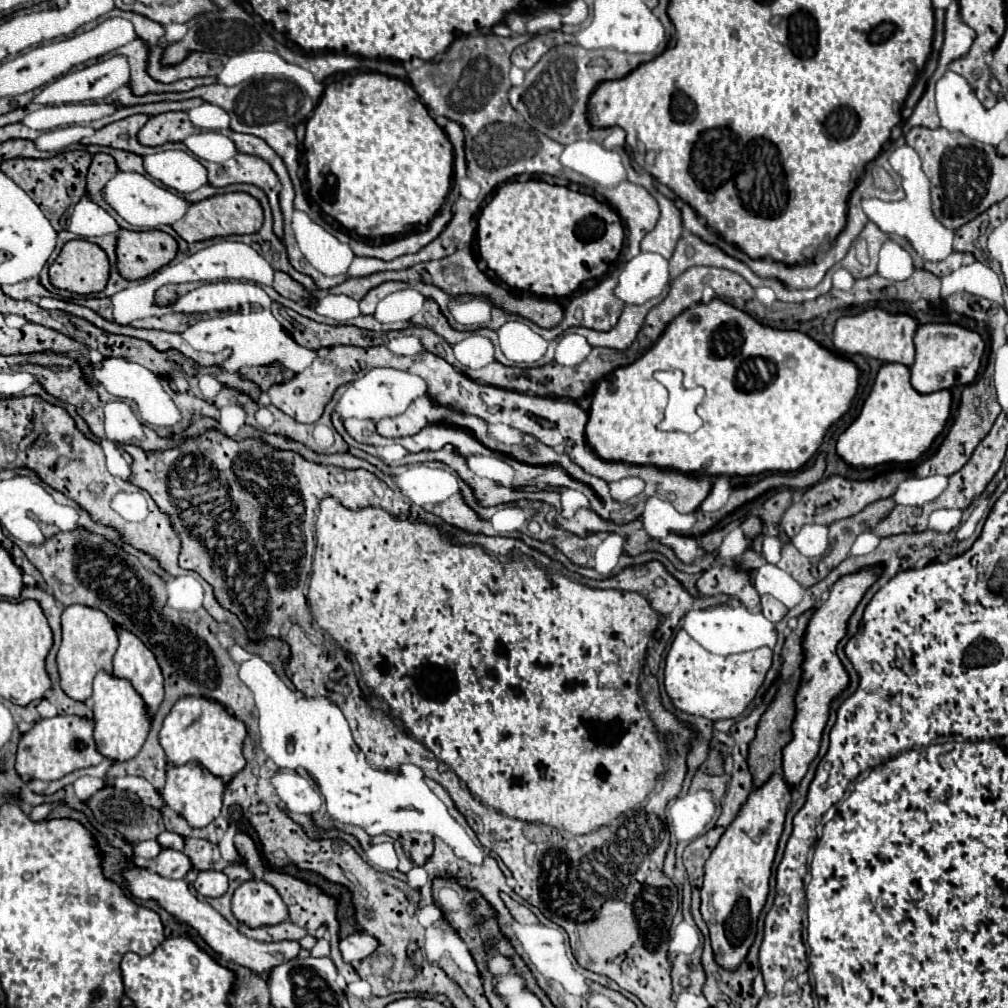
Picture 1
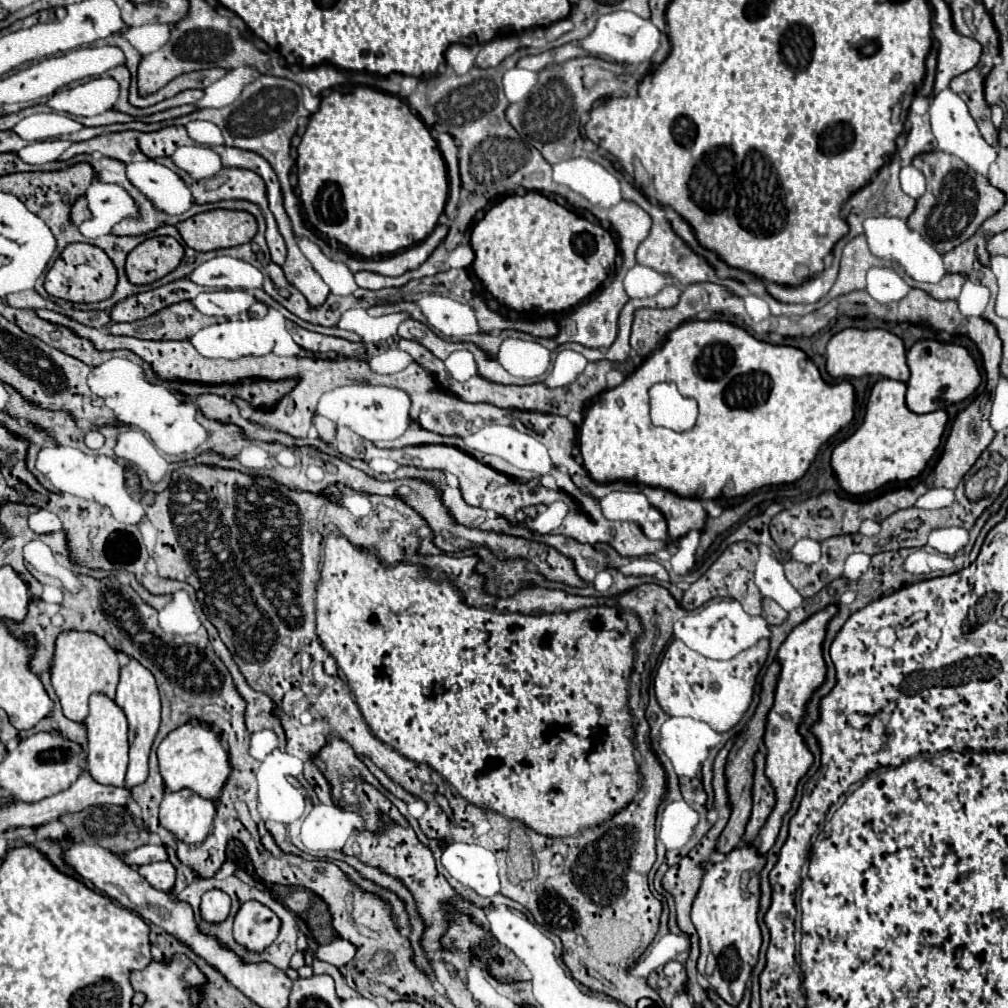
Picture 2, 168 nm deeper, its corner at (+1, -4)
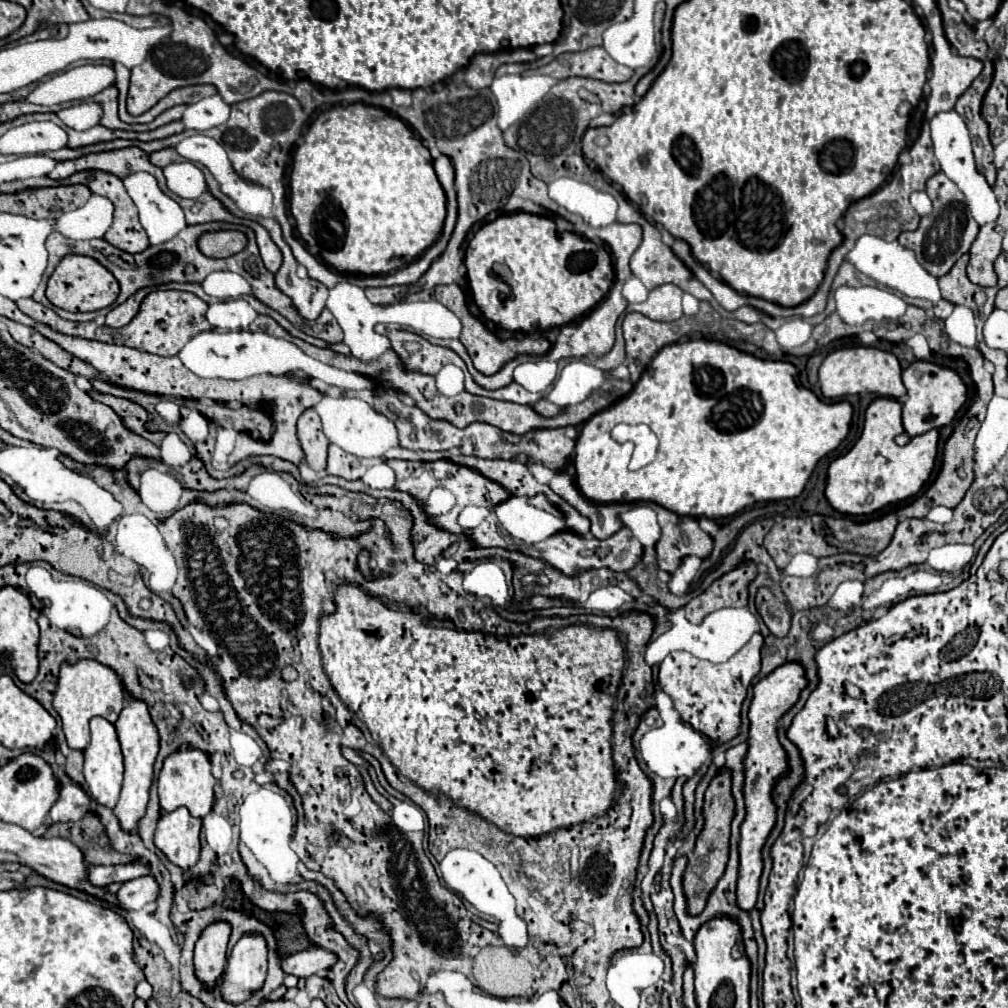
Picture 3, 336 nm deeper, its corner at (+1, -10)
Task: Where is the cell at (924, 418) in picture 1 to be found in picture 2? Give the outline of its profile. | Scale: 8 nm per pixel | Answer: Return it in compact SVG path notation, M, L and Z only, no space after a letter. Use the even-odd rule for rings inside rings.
M889 378L879 380L871 388L863 424L851 438L847 438L833 450L831 468L837 482L847 494L861 496L889 482L917 478L941 444L941 434L947 424L945 410L931 414L913 414L905 406L905 390L907 386L903 382Z

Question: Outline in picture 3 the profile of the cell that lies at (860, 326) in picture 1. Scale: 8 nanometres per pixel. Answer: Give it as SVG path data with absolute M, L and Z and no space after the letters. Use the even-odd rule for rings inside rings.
M871 346L839 348L827 354L819 368L819 384L821 384L821 392L825 398L841 398L847 394L861 394L861 392L903 398L907 392L901 380L901 366L895 354L885 352L881 348L871 348Z

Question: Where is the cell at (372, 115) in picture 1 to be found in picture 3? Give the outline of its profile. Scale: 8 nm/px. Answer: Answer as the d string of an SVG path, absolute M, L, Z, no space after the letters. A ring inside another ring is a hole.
M355 102L355 104L337 104L331 106L329 110L321 112L313 124L309 126L307 134L303 136L303 144L297 146L295 156L293 156L293 172L291 172L291 200L289 200L289 208L291 208L291 216L295 218L297 224L297 232L301 234L301 238L307 244L307 250L321 258L323 262L331 264L333 268L347 272L347 274L357 274L357 276L375 276L375 274L389 274L397 268L405 268L409 262L413 262L417 256L421 256L439 236L441 228L443 228L443 220L445 220L445 192L437 180L437 174L433 170L433 158L429 154L429 150L421 144L421 140L415 138L413 130L399 118L393 116L389 112L385 112L383 108L377 106L369 106L363 102Z

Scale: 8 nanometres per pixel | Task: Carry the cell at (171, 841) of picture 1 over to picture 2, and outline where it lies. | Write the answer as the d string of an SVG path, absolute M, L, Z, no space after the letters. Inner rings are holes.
M147 844L141 848L135 848L131 852L125 852L123 856L119 856L125 864L129 866L143 866L143 864L151 864L151 862L161 862L167 860L167 852L163 844Z

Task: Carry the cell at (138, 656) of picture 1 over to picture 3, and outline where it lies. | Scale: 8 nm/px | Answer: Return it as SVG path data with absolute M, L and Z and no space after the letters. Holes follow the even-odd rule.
M127 694L127 706L121 710L121 714L115 722L115 728L117 728L121 752L125 758L125 780L123 780L121 798L119 798L117 806L113 808L113 812L119 818L121 828L125 828L129 832L137 832L137 822L145 814L147 800L149 800L149 788L153 782L153 764L155 764L157 752L159 752L159 732L151 720L147 702L141 698L135 698L131 694Z

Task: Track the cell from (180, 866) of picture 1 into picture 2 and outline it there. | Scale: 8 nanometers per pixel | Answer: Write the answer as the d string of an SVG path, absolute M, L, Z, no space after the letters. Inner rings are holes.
M153 862L153 864L145 864L139 866L139 874L155 888L155 890L163 890L169 892L175 884L175 868L171 866L171 862Z

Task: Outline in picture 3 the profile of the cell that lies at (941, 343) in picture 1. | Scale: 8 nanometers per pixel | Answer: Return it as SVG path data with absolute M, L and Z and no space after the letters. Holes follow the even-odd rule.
M915 360L913 364L909 364L903 370L903 384L907 388L907 398L903 402L903 428L905 428L905 432L897 438L897 444L901 444L901 446L917 434L947 426L955 418L957 410L967 400L967 386L963 384L961 376L947 366L939 366L933 362Z

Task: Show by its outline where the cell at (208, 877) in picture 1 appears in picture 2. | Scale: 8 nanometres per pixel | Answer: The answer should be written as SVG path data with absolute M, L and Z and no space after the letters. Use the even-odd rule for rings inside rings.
M221 890L205 892L201 900L201 918L209 924L219 924L229 916L231 898Z

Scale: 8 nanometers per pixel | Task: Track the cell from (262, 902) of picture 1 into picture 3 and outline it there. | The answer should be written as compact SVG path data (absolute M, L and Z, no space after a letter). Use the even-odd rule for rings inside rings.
M245 932L233 946L231 958L227 962L227 972L223 980L223 998L229 1002L243 1002L249 994L261 988L267 974L267 942L259 932Z

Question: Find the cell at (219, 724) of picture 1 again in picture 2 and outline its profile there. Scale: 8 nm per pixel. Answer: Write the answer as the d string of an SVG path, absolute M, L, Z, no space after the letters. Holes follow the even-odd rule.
M187 722L183 726L179 726L159 744L157 756L159 756L161 776L163 776L165 788L169 792L189 788L195 794L199 794L201 798L217 800L227 778L229 778L229 774L231 774L227 748L223 746L221 738L217 738L217 734L205 724L193 726L191 722Z

